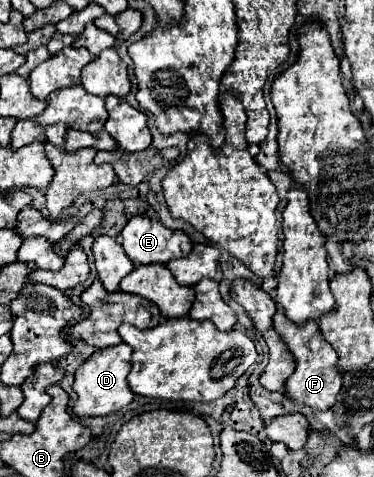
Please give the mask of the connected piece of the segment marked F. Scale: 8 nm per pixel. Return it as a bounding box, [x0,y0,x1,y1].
[273,309,343,409]

